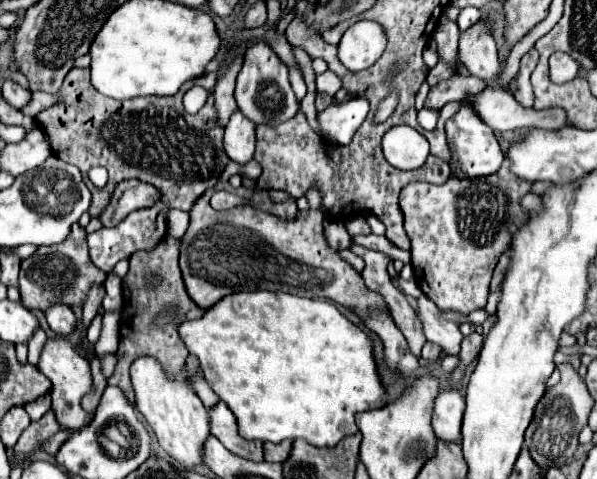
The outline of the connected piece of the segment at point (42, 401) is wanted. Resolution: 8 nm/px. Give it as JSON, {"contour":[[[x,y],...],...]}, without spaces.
{"contour":[[[45,394],[45,396],[41,396],[41,398],[37,398],[37,400],[29,402],[29,404],[25,404],[25,410],[27,410],[27,414],[33,420],[39,420],[47,410],[51,410],[51,396]]]}

